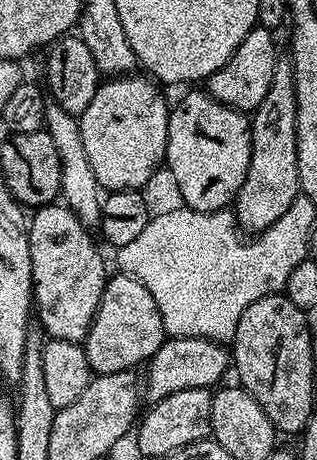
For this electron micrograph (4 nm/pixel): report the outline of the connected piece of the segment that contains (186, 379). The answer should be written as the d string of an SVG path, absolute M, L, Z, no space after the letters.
M168 337L158 347L158 351L147 362L148 383L146 379L146 397L149 402L160 401L166 395L174 395L174 391L186 391L190 387L216 387L227 373L230 373L230 349L227 344L218 341L207 341L201 337Z

